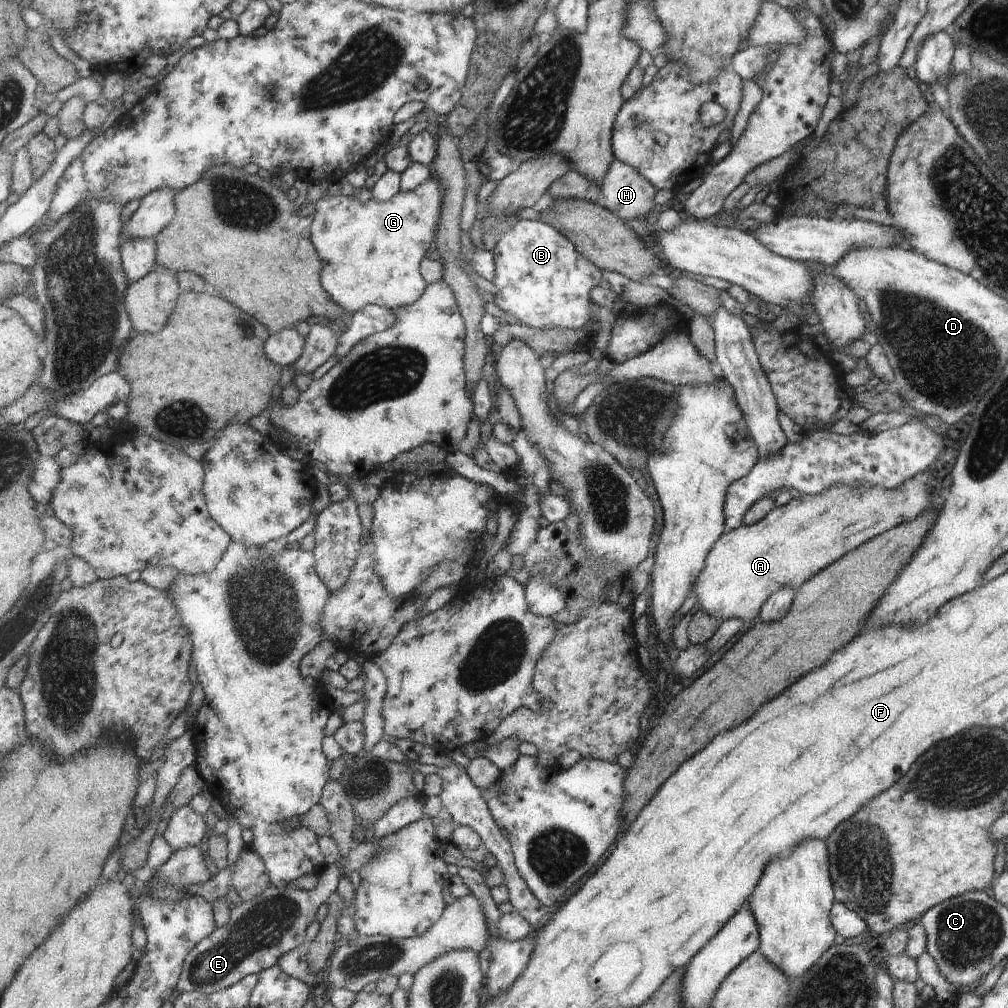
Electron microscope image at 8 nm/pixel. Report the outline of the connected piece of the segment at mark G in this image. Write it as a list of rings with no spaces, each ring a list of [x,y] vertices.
[[[436,177],[387,202],[361,202],[355,196],[321,197],[309,231],[324,262],[321,282],[329,298],[350,317],[371,304],[393,309],[422,298],[428,285],[421,276],[421,262],[436,242],[443,194],[443,184]]]

